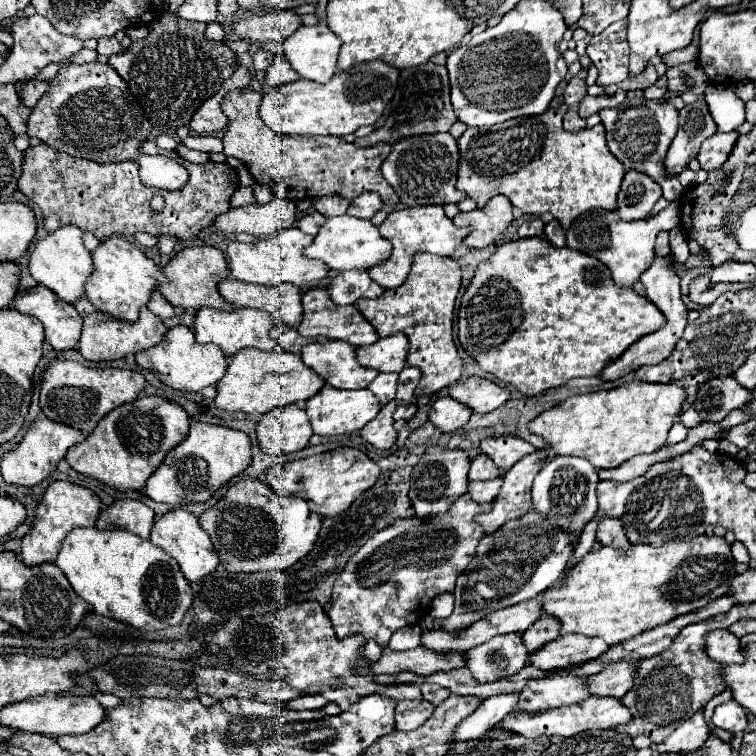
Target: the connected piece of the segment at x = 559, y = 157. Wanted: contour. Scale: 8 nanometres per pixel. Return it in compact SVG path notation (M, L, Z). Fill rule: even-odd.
M565 104L537 116L513 118L487 130L467 128L457 140L461 154L457 188L473 198L477 208L483 208L495 194L503 194L525 214L541 216L551 212L565 230L587 210L615 210L625 170L607 152L603 124L571 134L561 126L563 114Z

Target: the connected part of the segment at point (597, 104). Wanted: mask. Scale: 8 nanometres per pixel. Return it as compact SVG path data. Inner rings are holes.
M613 94L613 96L585 96L579 104L579 116L589 118L595 112L601 112L605 108L617 108L625 100L625 94Z

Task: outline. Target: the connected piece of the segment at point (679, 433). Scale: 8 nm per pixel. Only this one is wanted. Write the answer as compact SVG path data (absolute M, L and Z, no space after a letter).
M675 422L671 432L669 432L669 438L667 438L667 444L677 444L681 440L685 440L687 436L687 426L683 422Z

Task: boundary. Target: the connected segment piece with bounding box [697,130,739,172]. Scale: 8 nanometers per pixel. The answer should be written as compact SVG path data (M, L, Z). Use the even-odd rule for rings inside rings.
M715 132L715 136L707 138L703 144L701 144L701 150L699 150L699 164L703 170L711 172L715 168L721 168L723 162L727 160L735 140L737 140L737 132Z

